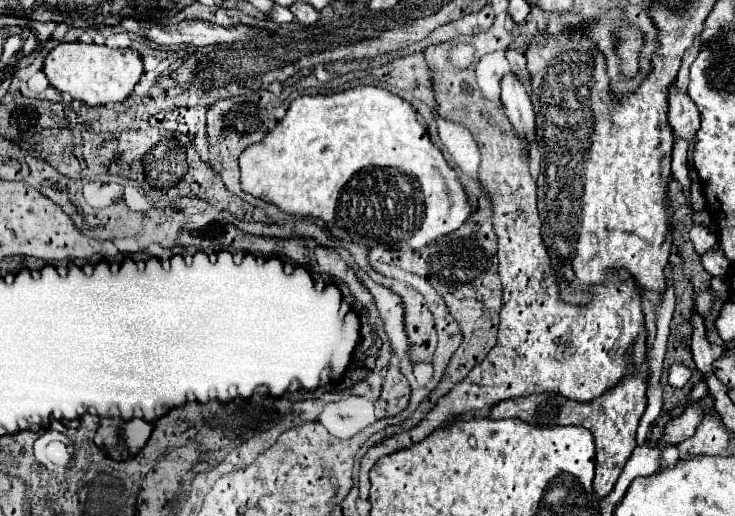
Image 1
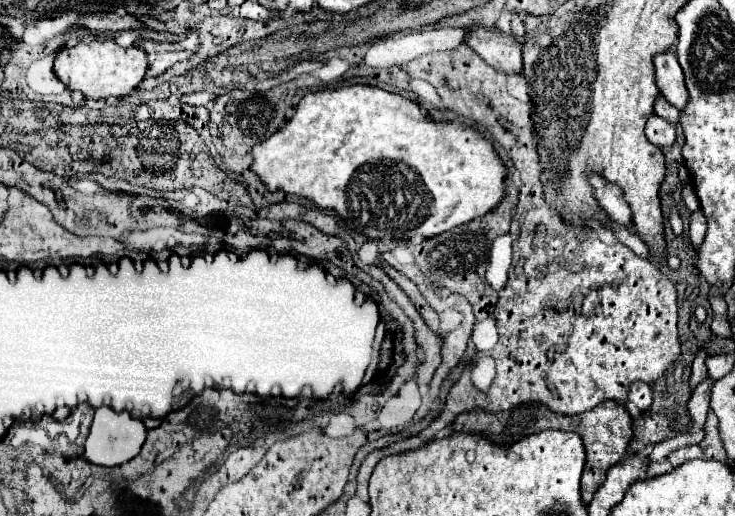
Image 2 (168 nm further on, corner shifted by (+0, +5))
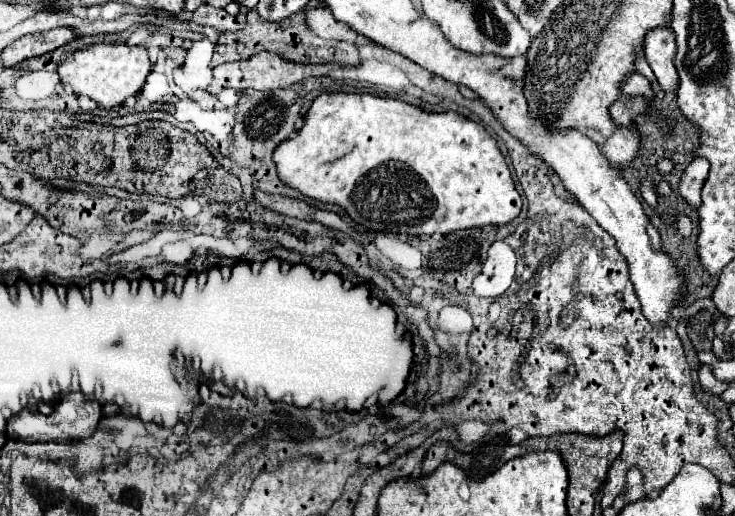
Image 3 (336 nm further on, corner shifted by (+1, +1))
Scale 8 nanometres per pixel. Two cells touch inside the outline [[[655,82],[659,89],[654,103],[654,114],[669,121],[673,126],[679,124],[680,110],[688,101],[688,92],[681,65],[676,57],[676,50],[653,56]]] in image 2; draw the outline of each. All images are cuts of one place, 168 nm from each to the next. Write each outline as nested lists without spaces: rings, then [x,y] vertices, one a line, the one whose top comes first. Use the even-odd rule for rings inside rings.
[[[670,48],[666,52],[653,56],[655,82],[659,92],[667,102],[682,110],[687,105],[688,92],[681,65],[676,57],[676,50]]]
[[[661,92],[658,93],[658,97],[655,99],[654,114],[662,117],[663,120],[669,121],[673,126],[679,124],[680,110],[667,102]]]

